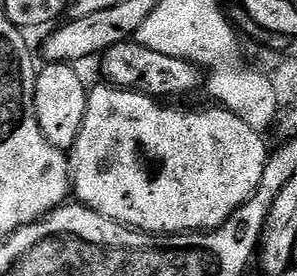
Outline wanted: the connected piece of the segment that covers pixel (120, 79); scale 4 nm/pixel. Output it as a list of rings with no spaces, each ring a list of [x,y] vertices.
[[[137,39],[125,40],[112,46],[100,57],[102,77],[105,83],[115,88],[128,88],[135,92],[143,92],[145,96],[170,98],[166,96],[186,96],[203,87],[204,72],[197,64],[184,58],[171,58],[168,54],[159,54],[156,50],[148,50],[148,46],[140,46]]]

